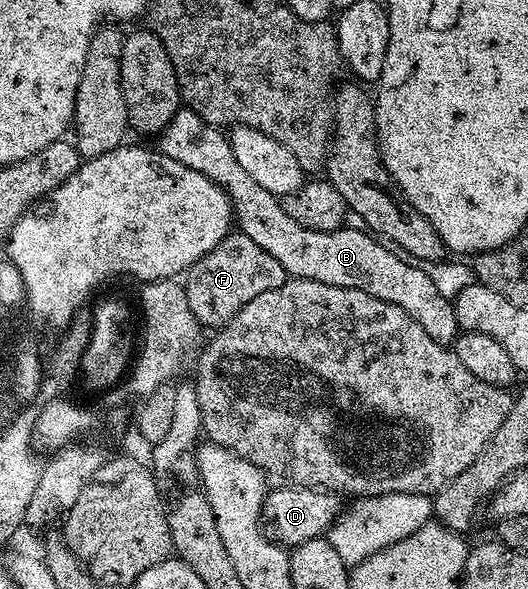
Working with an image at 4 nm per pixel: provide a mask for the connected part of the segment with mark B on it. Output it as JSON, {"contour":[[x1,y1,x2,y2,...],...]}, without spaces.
{"contour":[[182,107,161,133,160,141,160,151,165,157,192,171,200,171,200,175,212,179,212,183,225,191,230,198,237,228,248,235,256,247,264,247,264,251,268,251,268,255,272,255,272,259,276,259,276,263,280,263,291,278,312,279,384,299,416,319,416,323,420,323,420,327,424,327,424,331,428,331,428,335,432,335,432,339,441,345,449,346,458,336,460,330,451,298,438,294,436,283,428,279,425,268,411,263,405,256,371,236,365,228,354,230,343,227,325,233,300,227,300,223,284,211,281,200,260,187,240,167,233,155,229,136,219,126,210,125,196,111]]}

